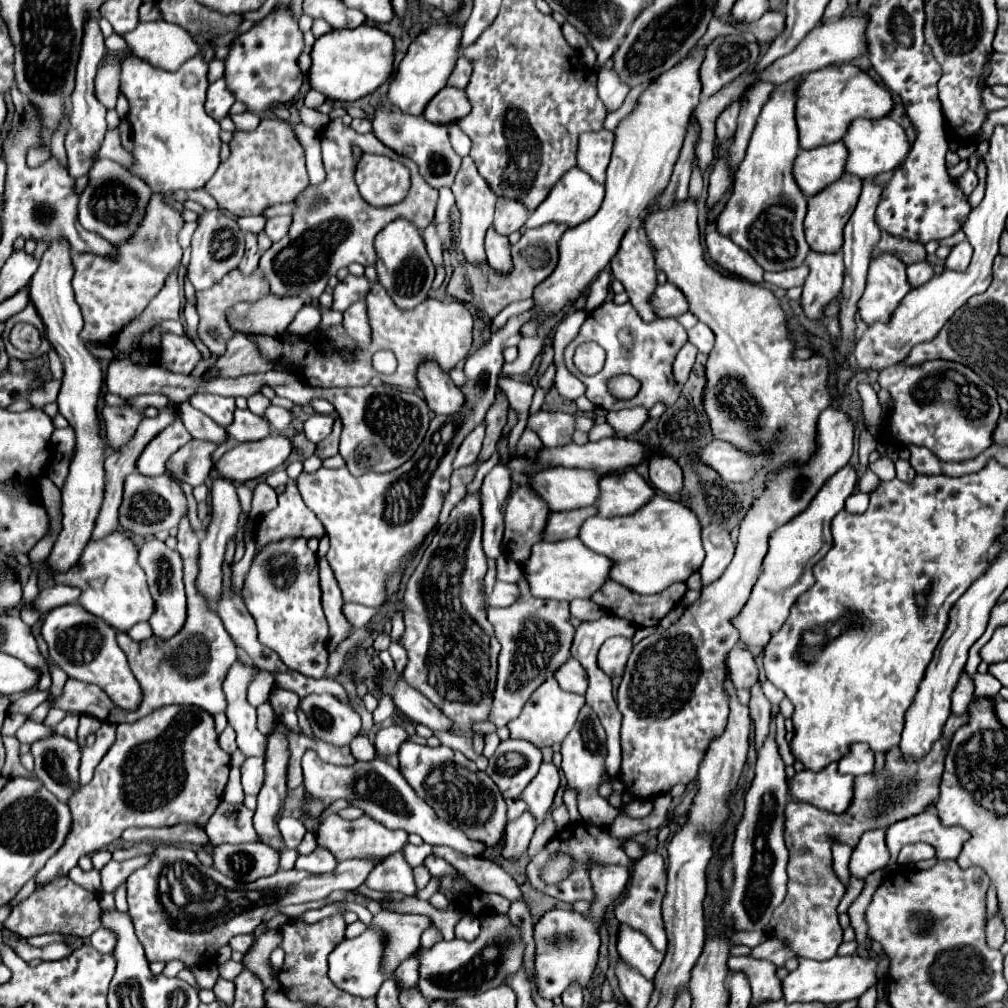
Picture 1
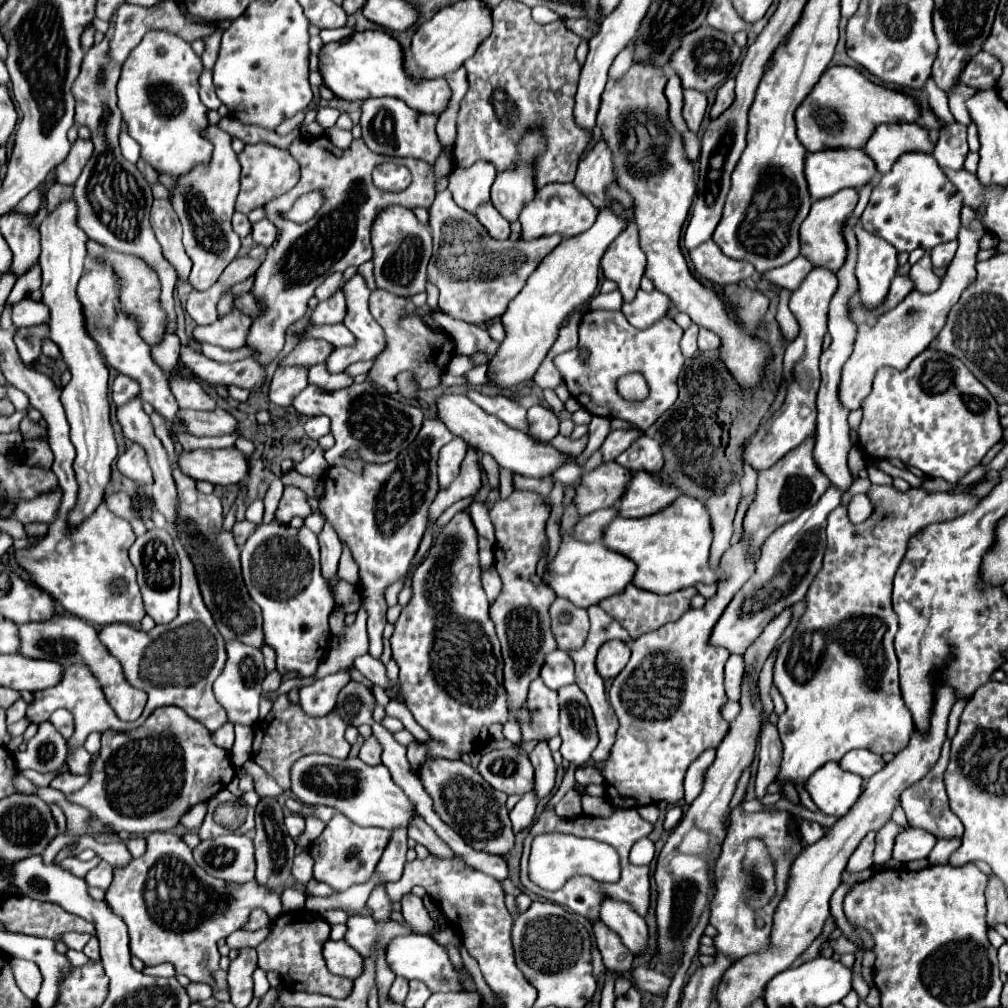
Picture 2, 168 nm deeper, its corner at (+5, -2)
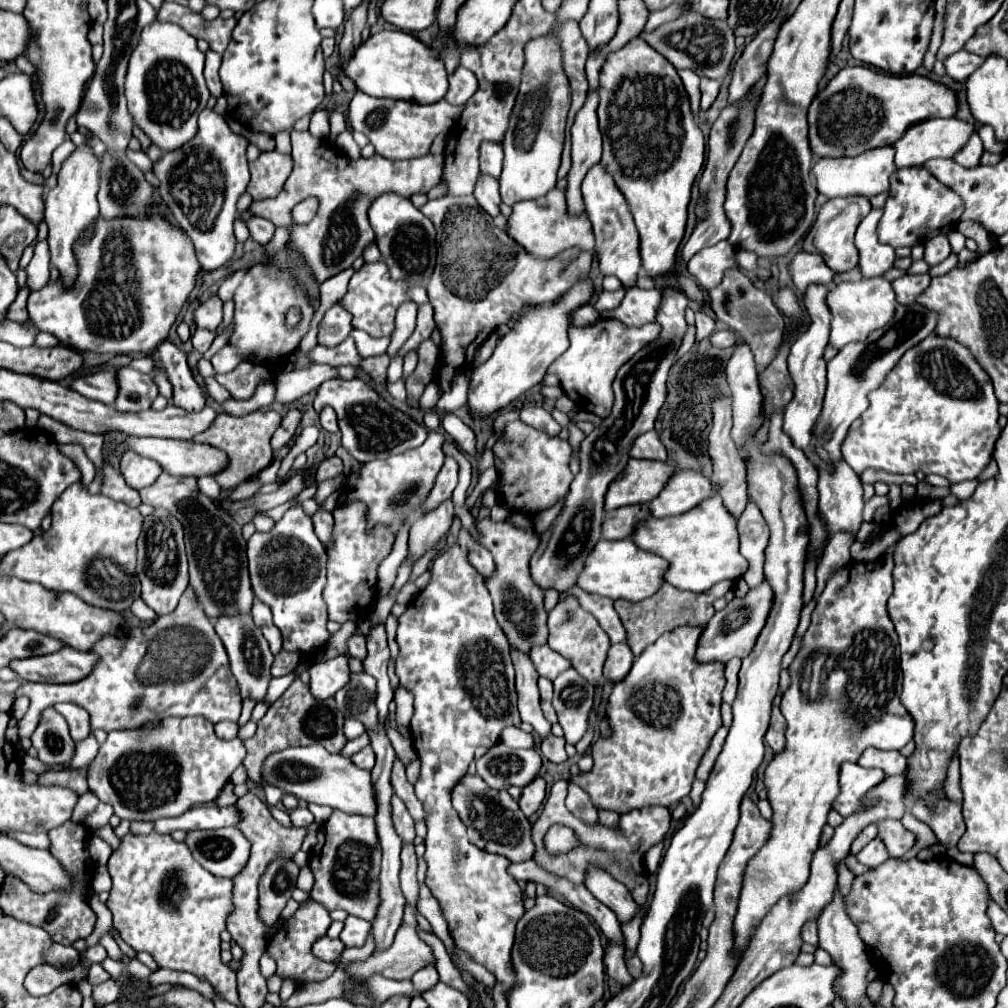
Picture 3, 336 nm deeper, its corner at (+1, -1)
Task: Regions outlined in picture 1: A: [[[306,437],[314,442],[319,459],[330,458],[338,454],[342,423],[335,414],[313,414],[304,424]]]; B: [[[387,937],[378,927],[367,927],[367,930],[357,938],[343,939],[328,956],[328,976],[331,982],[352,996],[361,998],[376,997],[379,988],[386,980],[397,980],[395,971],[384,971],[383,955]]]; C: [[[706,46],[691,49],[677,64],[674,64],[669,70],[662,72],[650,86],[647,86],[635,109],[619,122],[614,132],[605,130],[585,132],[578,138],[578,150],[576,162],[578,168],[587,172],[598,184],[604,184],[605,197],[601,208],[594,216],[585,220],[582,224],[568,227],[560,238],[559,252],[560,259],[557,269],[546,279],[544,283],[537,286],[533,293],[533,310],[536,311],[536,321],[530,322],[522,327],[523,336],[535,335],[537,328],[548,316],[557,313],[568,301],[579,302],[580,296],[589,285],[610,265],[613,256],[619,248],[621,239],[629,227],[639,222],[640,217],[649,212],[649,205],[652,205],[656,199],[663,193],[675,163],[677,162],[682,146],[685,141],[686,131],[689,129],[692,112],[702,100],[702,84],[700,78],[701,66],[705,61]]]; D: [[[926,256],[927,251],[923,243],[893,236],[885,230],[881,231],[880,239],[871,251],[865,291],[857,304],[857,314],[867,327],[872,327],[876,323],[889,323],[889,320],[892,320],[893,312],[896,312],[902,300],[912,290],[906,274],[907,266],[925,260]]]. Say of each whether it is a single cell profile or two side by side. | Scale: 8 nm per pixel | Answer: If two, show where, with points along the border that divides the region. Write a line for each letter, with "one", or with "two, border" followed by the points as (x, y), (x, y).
A: two, border (335, 416), (331, 431), (315, 444)
B: one
C: two, border (614, 132), (611, 156), (606, 167), (604, 183)
D: two, border (871, 259), (888, 252), (896, 255), (907, 265)

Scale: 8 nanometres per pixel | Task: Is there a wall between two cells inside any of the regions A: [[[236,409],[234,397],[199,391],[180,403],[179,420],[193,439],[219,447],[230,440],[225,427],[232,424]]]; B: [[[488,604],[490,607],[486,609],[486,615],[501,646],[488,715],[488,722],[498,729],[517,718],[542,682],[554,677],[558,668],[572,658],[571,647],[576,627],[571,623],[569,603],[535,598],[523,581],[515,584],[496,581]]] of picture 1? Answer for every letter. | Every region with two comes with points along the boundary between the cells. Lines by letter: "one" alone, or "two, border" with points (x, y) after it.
A: two, border (187, 401), (206, 414), (224, 428)
B: two, border (518, 583), (519, 595), (513, 603), (507, 606), (490, 607)

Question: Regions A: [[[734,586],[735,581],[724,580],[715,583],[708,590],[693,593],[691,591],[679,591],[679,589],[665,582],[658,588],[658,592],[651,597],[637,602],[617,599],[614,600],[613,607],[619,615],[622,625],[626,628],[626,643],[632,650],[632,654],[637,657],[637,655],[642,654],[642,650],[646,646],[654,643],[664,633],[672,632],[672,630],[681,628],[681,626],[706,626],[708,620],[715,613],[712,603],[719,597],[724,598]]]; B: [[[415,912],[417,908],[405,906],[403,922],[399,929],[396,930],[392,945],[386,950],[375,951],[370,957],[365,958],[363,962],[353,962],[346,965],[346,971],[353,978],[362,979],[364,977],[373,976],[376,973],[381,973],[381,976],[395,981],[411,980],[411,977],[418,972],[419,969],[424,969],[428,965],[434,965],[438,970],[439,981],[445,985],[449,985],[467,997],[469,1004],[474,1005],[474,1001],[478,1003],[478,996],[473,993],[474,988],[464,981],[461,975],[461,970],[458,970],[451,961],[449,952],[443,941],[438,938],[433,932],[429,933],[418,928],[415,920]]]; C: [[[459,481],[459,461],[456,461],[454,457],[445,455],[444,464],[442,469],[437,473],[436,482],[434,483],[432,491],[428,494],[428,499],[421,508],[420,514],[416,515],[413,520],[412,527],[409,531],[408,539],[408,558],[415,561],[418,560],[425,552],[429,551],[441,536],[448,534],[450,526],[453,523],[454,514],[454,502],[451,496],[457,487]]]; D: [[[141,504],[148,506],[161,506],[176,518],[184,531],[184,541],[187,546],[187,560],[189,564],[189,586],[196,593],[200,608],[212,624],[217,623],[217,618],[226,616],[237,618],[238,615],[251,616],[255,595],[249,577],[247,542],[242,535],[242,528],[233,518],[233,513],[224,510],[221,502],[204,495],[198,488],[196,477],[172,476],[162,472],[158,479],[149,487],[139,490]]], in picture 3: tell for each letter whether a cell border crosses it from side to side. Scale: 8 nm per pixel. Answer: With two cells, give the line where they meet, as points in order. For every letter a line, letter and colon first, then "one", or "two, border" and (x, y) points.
A: one
B: two, border (418, 928), (418, 935), (432, 949), (436, 960), (435, 966)
C: two, border (450, 498), (445, 499), (429, 511), (421, 512)
D: one

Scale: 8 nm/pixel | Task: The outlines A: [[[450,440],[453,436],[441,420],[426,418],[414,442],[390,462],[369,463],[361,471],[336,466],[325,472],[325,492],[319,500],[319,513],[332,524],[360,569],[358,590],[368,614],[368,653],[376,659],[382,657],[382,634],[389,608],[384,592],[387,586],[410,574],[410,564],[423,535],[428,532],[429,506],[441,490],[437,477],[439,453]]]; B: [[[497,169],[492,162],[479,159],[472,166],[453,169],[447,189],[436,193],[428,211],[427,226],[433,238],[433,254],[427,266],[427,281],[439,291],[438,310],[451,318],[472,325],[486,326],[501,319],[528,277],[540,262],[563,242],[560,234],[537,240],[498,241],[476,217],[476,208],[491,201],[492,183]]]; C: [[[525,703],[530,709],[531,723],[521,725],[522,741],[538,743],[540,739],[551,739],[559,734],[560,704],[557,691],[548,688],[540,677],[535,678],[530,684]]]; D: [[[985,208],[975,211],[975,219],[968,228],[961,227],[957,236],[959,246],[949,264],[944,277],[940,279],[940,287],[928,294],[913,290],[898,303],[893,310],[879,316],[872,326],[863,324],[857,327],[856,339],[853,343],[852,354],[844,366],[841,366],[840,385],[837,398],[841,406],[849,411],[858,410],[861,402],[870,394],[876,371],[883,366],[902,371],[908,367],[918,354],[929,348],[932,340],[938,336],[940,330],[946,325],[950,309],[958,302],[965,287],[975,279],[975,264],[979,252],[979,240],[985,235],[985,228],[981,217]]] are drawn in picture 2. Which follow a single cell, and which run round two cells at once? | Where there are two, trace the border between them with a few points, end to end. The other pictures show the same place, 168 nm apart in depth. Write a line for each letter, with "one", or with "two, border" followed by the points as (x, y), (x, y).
A: one
B: two, border (447, 189), (459, 205), (474, 213)
C: one
D: one

